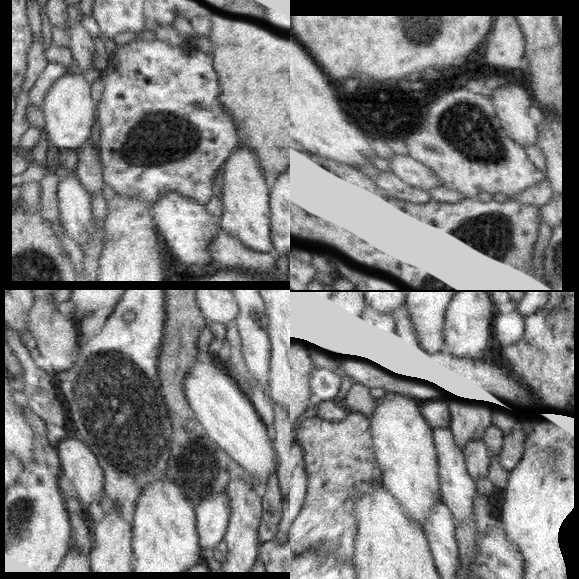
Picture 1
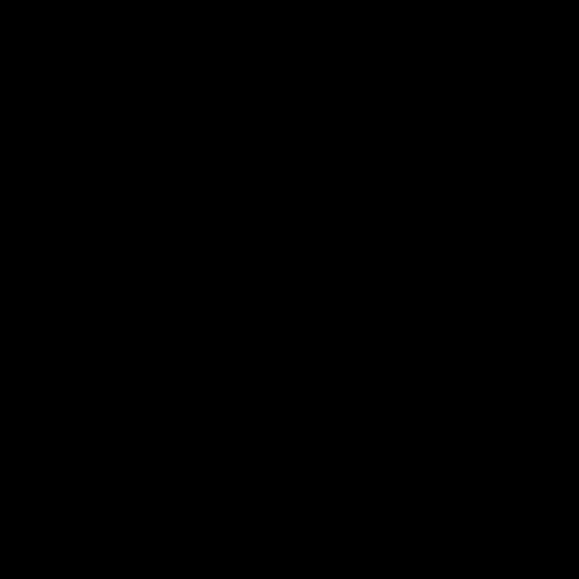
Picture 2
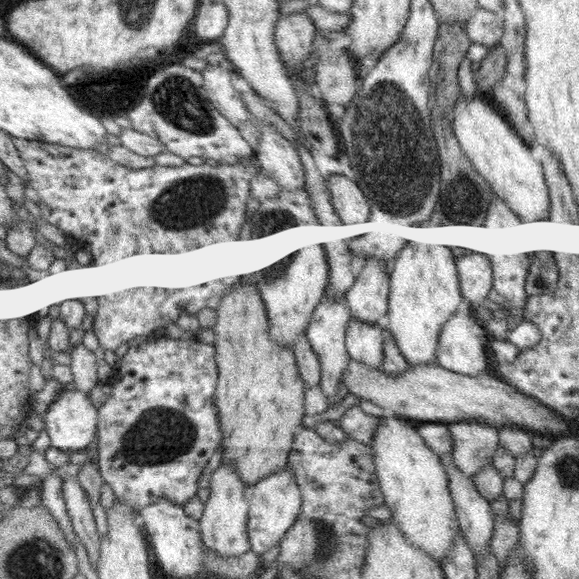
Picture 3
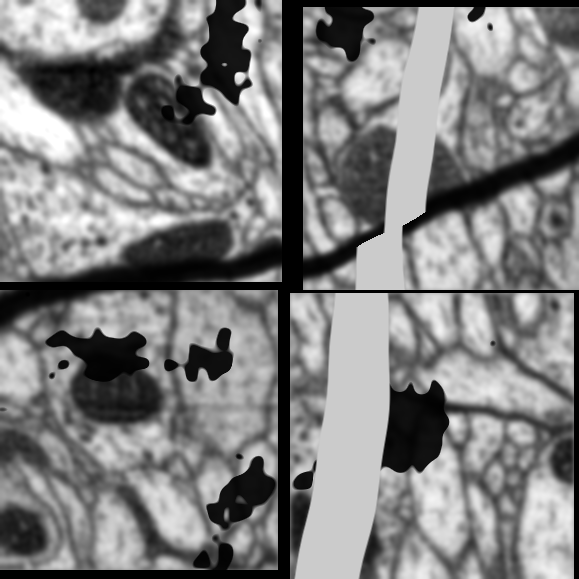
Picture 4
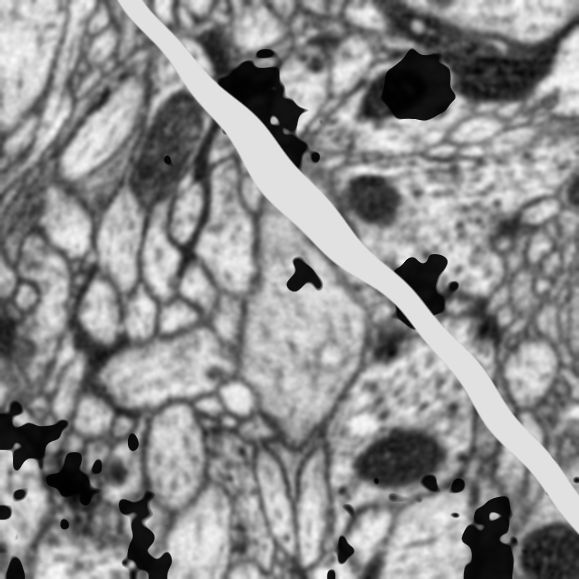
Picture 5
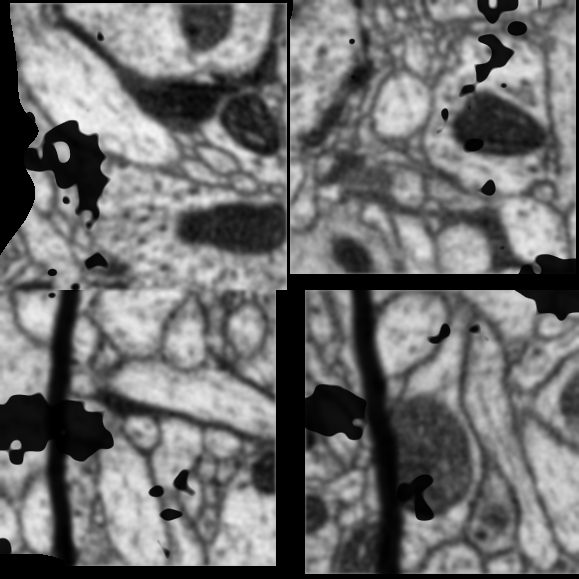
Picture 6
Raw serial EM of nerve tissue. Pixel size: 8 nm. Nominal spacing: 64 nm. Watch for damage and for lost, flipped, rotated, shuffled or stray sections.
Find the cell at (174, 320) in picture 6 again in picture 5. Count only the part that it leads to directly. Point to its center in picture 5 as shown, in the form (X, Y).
(100, 310)

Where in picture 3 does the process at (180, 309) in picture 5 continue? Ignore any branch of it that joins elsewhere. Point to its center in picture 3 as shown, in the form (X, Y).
(367, 340)

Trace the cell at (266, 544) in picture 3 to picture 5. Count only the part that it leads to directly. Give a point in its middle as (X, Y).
(279, 514)

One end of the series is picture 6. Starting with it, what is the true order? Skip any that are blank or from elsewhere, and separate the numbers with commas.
6, 4, 3, 1, 5

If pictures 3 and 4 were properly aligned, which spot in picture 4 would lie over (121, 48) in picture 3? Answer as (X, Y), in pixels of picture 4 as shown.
(82, 34)

